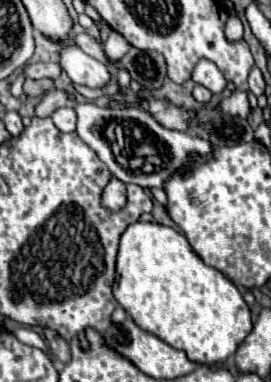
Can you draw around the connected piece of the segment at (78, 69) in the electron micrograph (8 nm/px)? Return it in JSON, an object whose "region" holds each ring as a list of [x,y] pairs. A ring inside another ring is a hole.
{"region":[[[62,45],[60,67],[66,71],[66,75],[74,83],[88,85],[88,87],[102,87],[102,85],[108,83],[108,77],[110,77],[104,63],[86,55],[76,45]]]}

